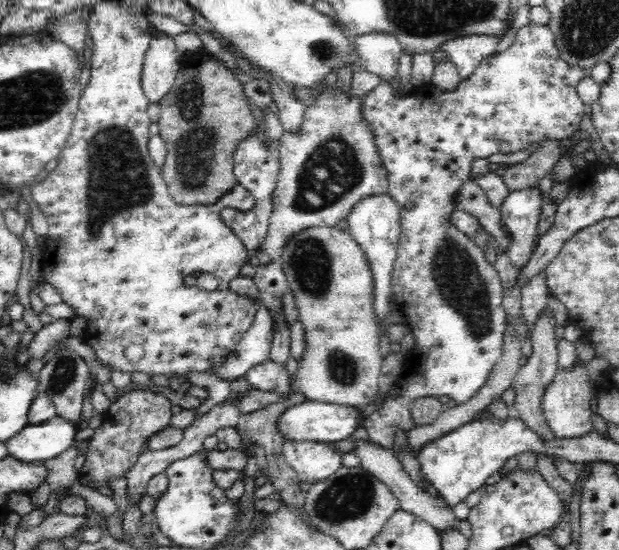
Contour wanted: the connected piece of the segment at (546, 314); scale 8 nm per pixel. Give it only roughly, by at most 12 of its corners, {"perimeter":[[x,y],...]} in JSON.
{"perimeter":[[547,307],[516,373],[514,414],[554,439],[542,400],[557,373],[557,322]]}

